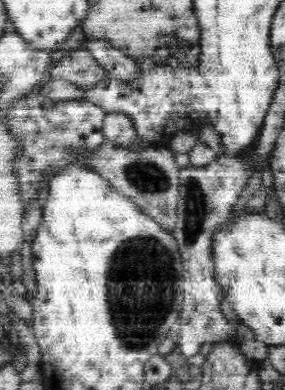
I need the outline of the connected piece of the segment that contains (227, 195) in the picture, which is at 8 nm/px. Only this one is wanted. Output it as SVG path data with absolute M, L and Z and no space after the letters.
M219 156L216 161L202 167L180 167L179 194L176 225L169 231L176 239L183 258L183 292L185 299L178 322L178 346L183 357L193 357L199 353L202 344L215 339L228 340L236 328L228 321L220 308L220 288L215 274L213 255L215 238L221 233L231 216L243 187L252 175L252 167L242 161L242 157Z

